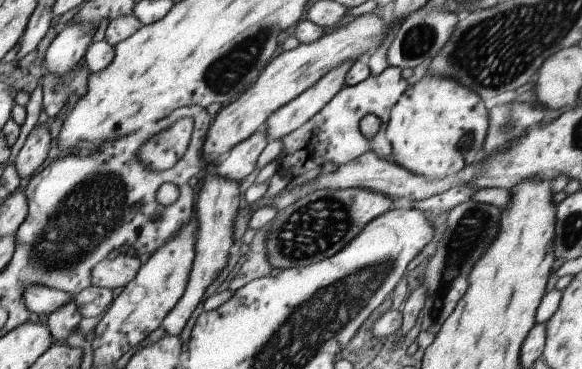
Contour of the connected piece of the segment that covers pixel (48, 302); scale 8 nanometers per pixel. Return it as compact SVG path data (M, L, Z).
M28 285L22 291L22 301L26 309L35 316L54 313L58 305L64 305L71 298L72 296L64 291L50 289L44 285Z

